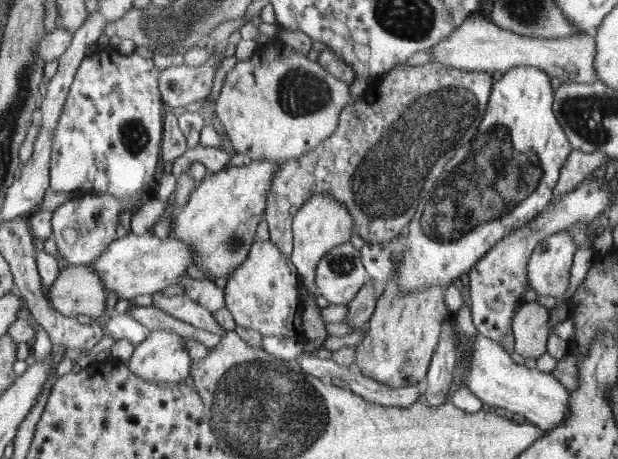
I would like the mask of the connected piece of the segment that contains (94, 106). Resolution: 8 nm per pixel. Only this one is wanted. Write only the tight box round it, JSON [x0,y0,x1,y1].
[49,52,164,199]

